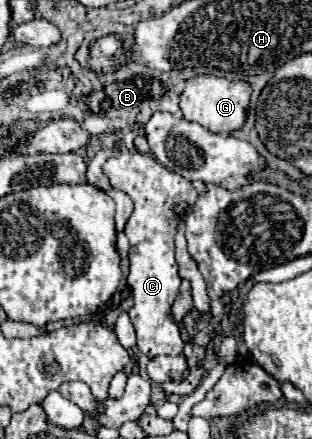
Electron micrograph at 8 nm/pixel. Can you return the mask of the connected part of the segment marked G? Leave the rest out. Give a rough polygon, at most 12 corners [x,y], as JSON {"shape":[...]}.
{"shape":[[204,74],[180,96],[186,120],[210,132],[244,126],[252,88]]}

